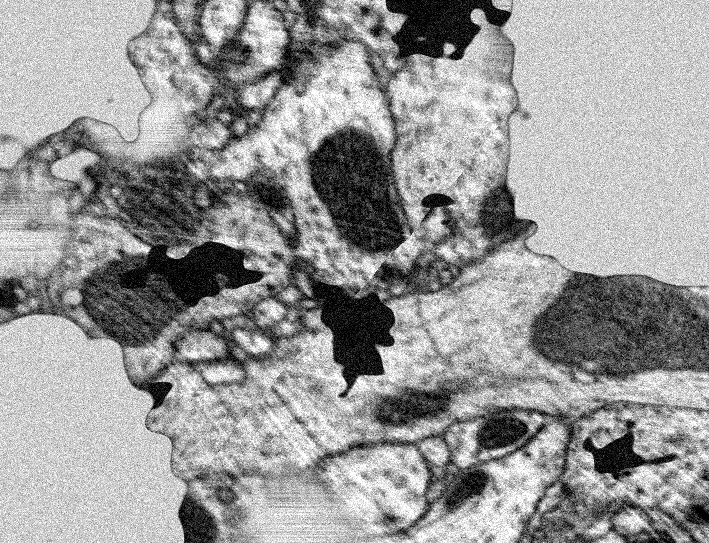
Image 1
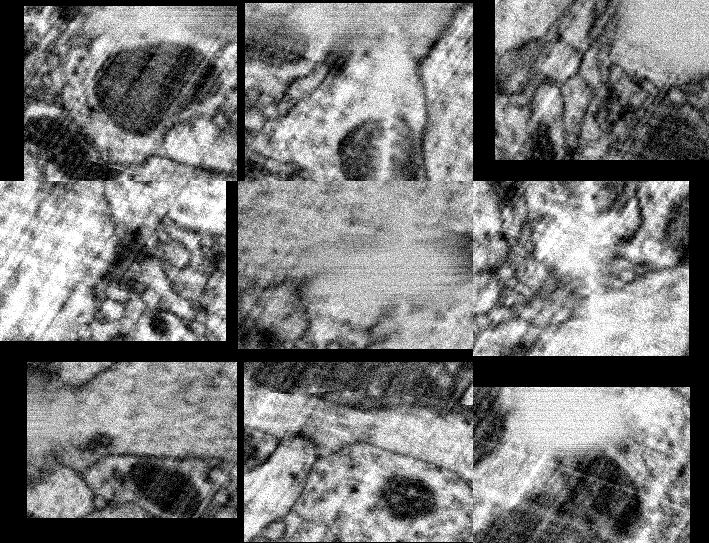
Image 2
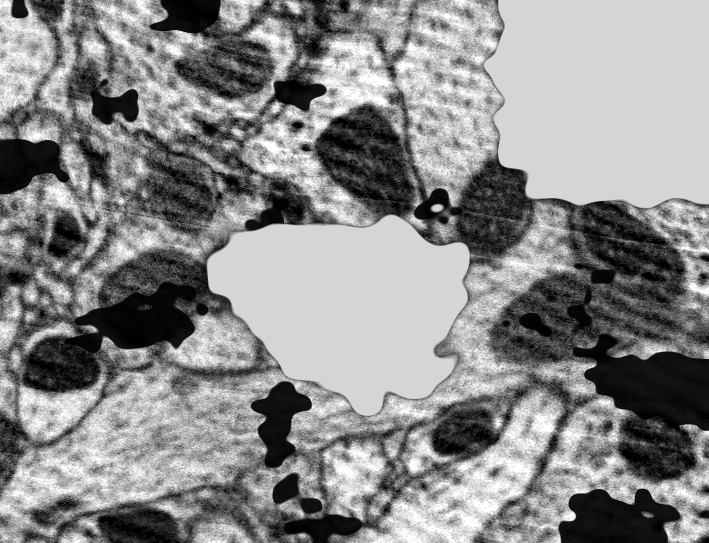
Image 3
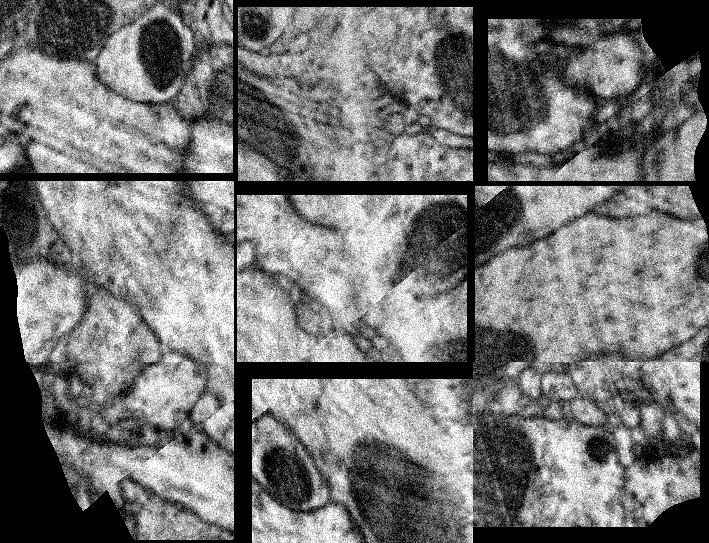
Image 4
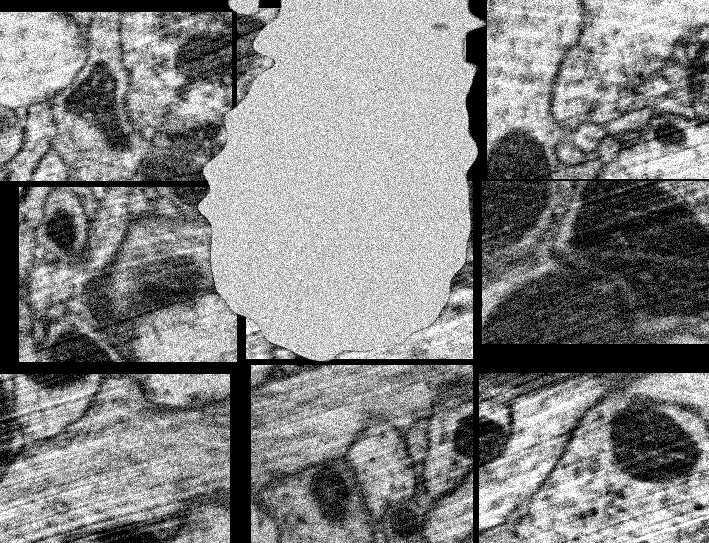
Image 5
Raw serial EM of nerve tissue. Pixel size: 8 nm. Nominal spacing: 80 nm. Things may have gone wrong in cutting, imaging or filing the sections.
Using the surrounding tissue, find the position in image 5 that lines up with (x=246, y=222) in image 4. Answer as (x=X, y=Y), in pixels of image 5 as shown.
(x=250, y=338)

